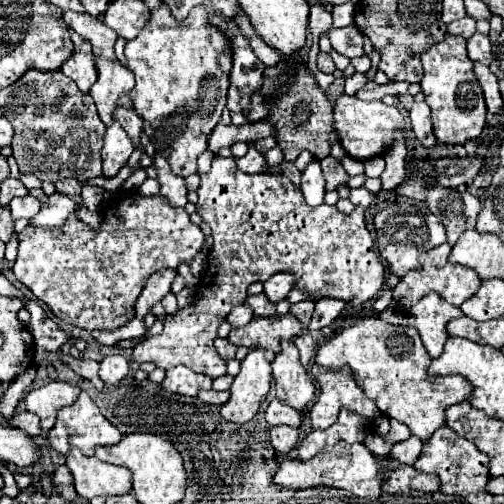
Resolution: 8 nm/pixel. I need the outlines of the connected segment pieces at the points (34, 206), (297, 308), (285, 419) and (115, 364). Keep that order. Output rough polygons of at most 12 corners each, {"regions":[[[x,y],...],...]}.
{"regions":[[[33,196],[13,198],[9,210],[13,220],[33,218],[41,204]],[[303,300],[291,304],[293,314],[303,326],[309,324],[313,302]],[[275,398],[265,410],[269,426],[299,426],[301,414]],[[123,354],[101,360],[99,376],[105,384],[117,384],[129,372]]]}

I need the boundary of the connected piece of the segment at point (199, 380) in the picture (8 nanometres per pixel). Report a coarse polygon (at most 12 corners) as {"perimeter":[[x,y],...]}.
{"perimeter":[[187,366],[167,370],[161,384],[167,392],[197,396],[211,390],[211,378]]}

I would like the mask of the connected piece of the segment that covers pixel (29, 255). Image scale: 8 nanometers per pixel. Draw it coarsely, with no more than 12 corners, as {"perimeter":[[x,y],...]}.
{"perimeter":[[127,192],[19,234],[15,278],[61,320],[117,330],[205,234]]}

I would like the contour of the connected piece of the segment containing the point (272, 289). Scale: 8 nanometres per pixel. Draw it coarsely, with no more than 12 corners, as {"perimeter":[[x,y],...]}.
{"perimeter":[[275,274],[263,282],[269,302],[283,300],[293,288],[291,274]]}

